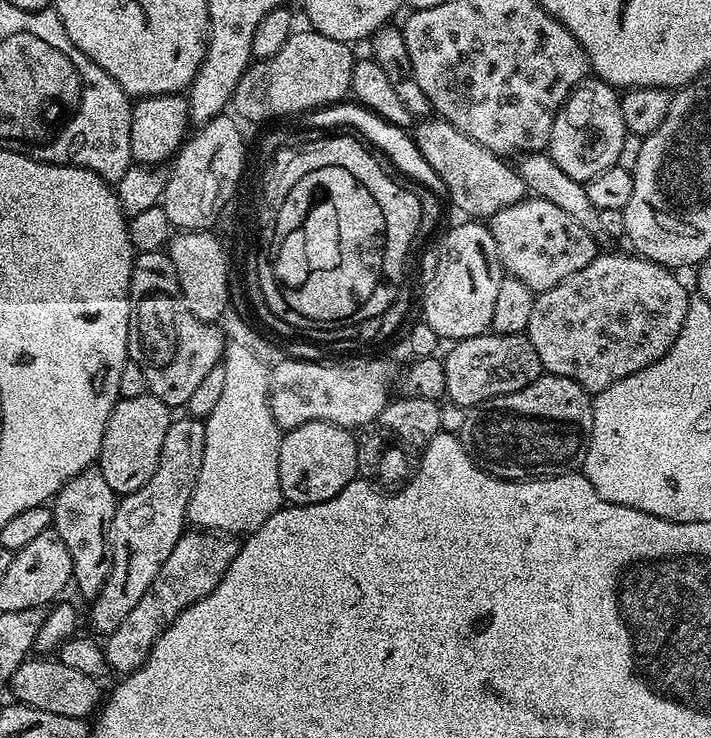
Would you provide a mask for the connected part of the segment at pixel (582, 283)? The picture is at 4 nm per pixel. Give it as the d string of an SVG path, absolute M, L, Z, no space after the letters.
M625 252L598 254L590 266L570 274L566 282L558 282L558 286L539 293L534 310L530 310L526 335L534 350L538 350L538 358L542 358L545 373L570 378L589 394L606 390L606 386L662 359L674 346L686 318L690 292L676 277L679 275L652 260Z

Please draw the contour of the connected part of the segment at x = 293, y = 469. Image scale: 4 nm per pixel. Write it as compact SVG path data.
M328 420L306 422L285 431L280 437L278 478L289 505L317 504L334 498L348 483L357 479L358 440L349 429Z

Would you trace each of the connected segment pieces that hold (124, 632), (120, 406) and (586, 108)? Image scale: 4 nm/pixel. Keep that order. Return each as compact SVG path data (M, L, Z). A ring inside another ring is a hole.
M188 530L179 542L170 550L170 558L162 562L162 570L158 570L158 578L150 582L150 590L142 594L138 606L126 614L126 618L118 626L118 630L107 633L104 644L104 656L108 659L108 667L114 673L127 674L138 670L146 662L154 642L194 602L206 598L218 582L226 574L230 562L238 554L240 544L231 535L213 534L203 530Z
M145 394L138 398L117 400L106 422L106 434L102 434L98 457L98 470L117 497L128 496L134 490L146 486L146 482L150 482L162 454L162 441L166 439L166 430L173 419L168 405L163 404L157 396Z
M586 78L568 95L568 100L558 110L554 118L554 130L550 130L550 142L546 152L554 162L558 162L558 166L566 174L570 174L570 178L587 182L602 174L602 170L610 170L620 162L624 139L629 135L623 124L620 102L621 93L612 85L599 78Z

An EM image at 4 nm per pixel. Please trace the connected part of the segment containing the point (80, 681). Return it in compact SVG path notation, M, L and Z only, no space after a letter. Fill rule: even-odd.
M29 658L14 670L10 685L11 699L34 710L46 710L50 714L62 714L79 720L91 717L102 703L102 692L97 677L87 676L66 666L58 658Z

